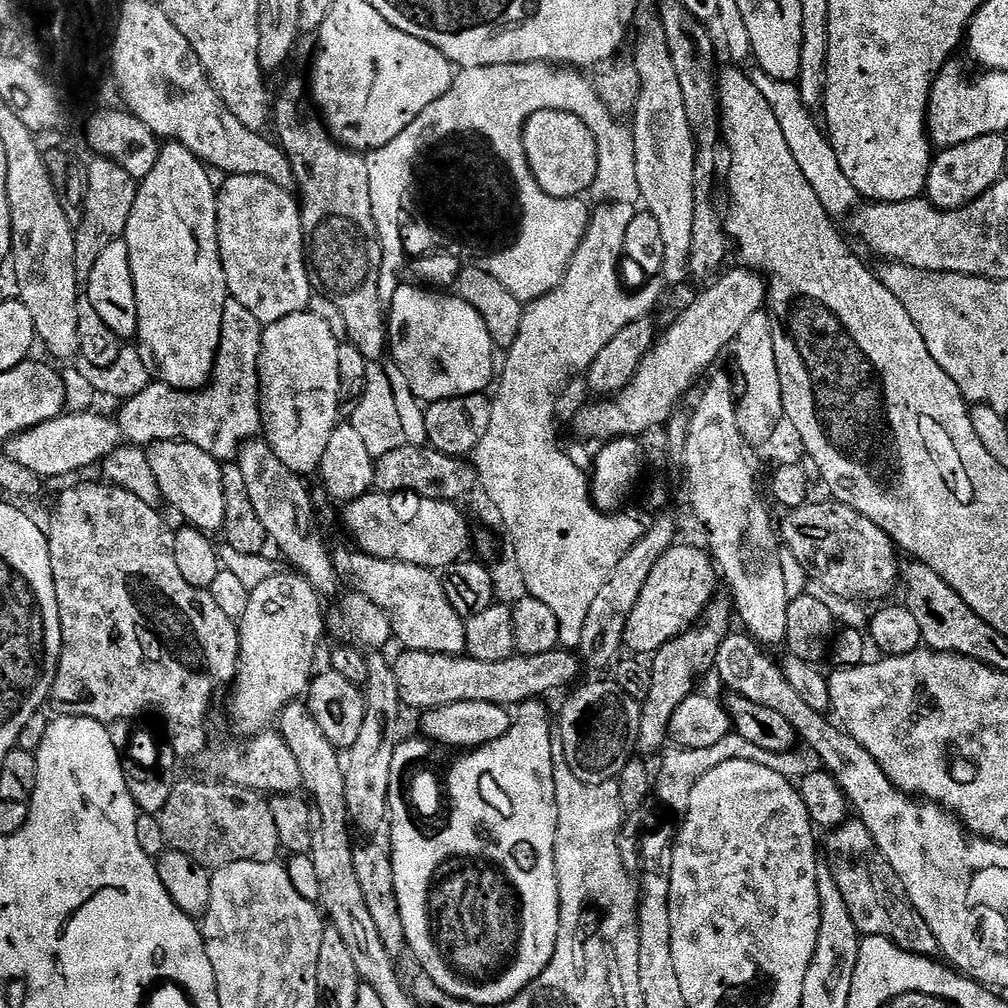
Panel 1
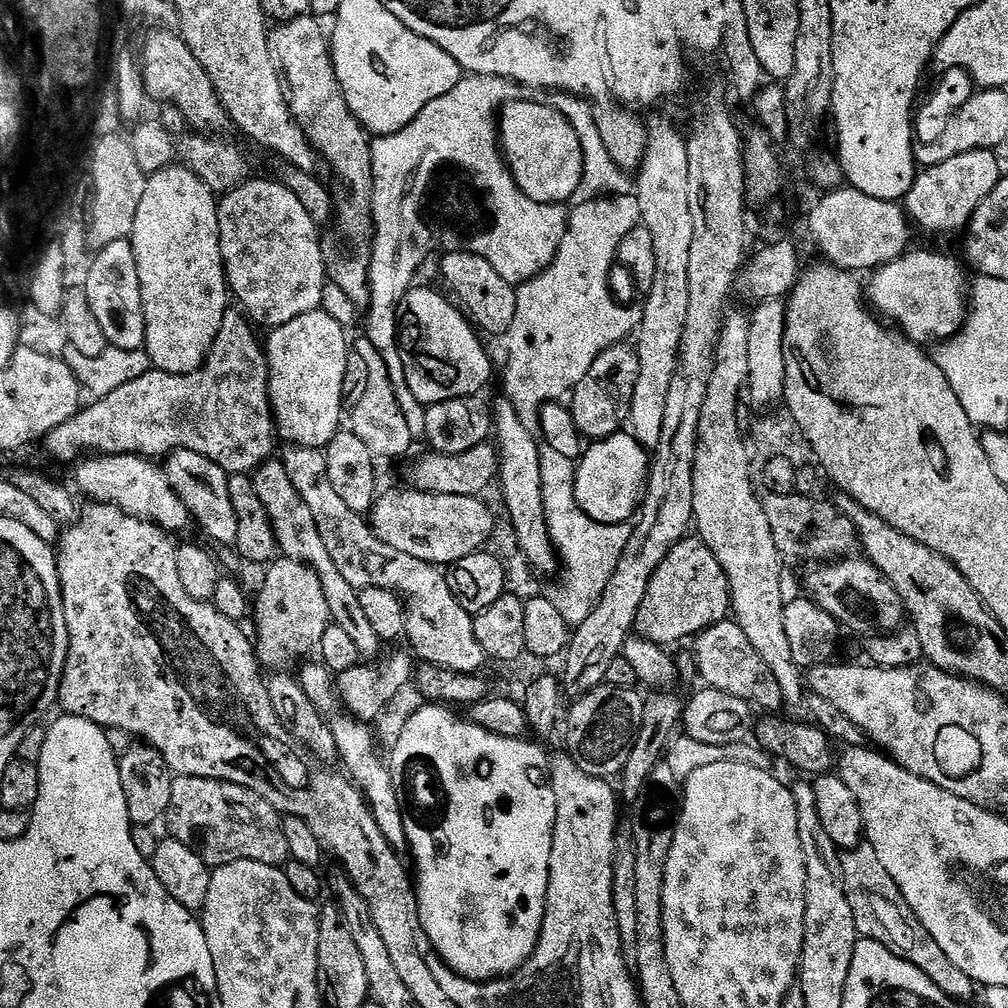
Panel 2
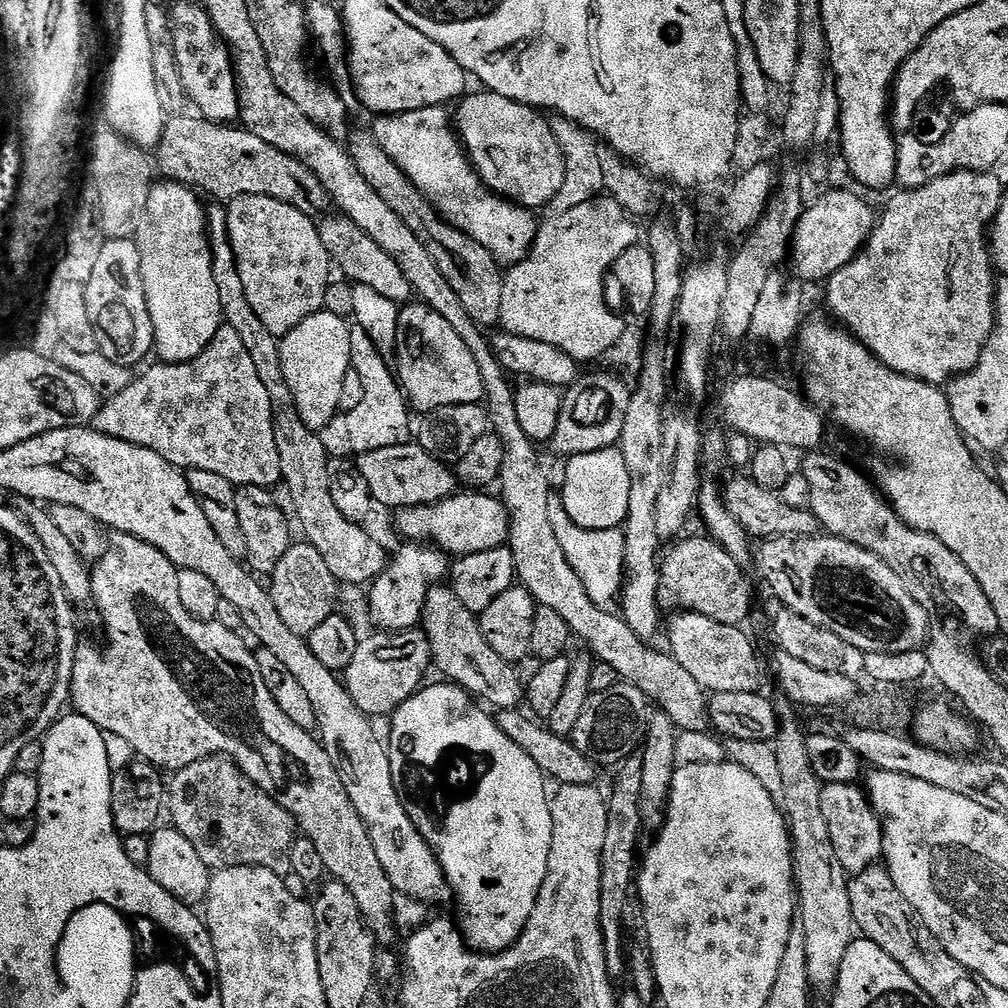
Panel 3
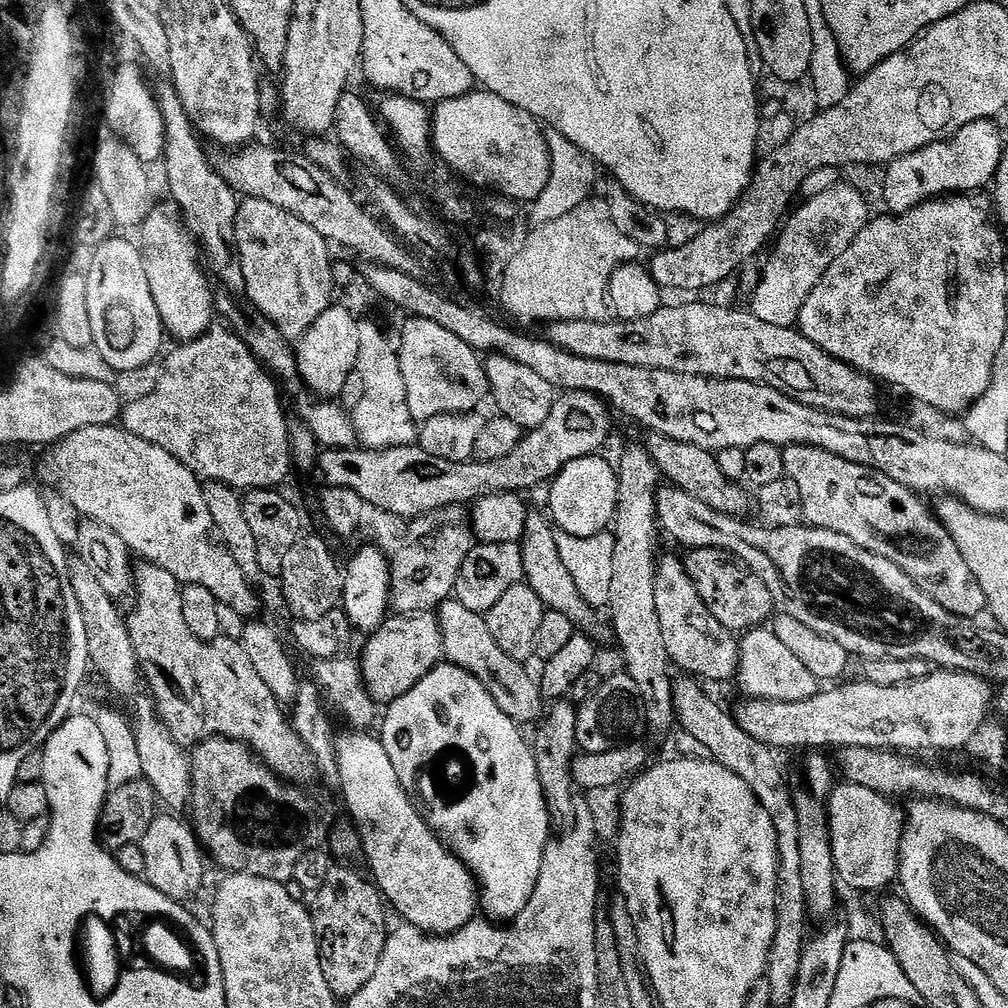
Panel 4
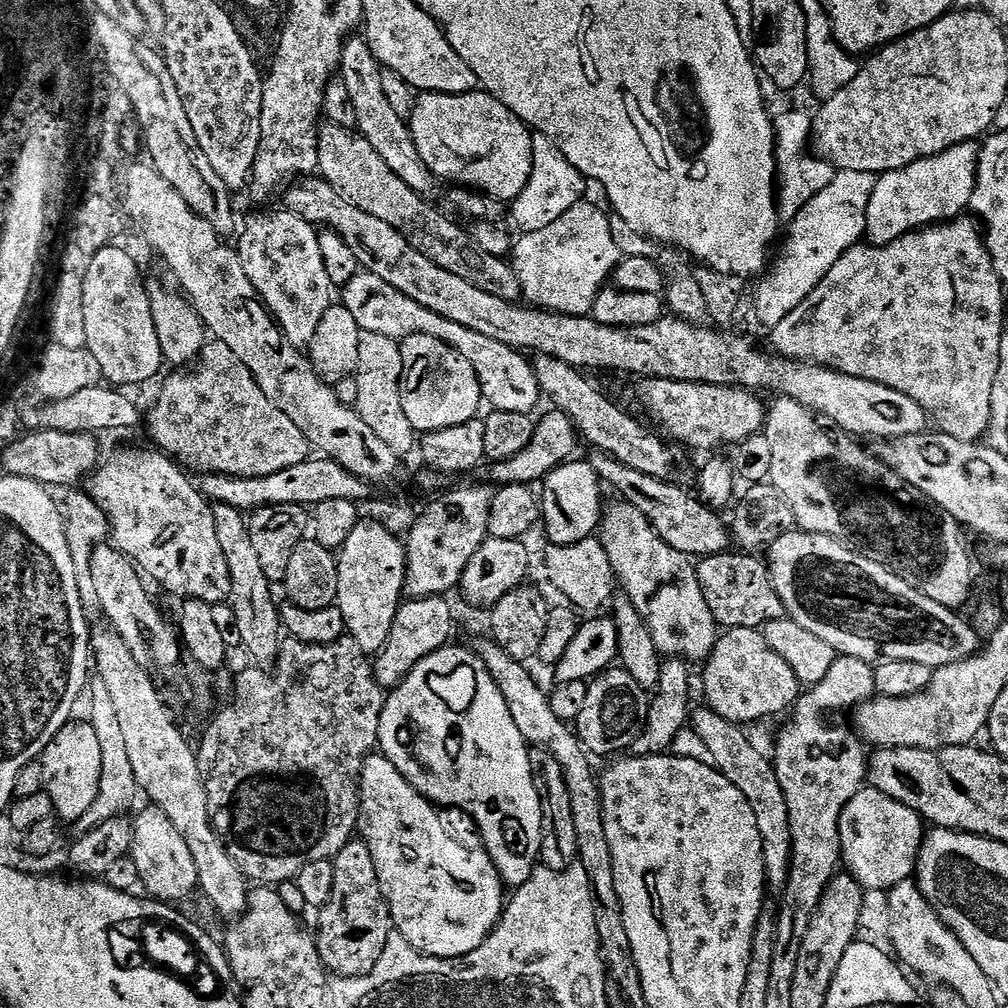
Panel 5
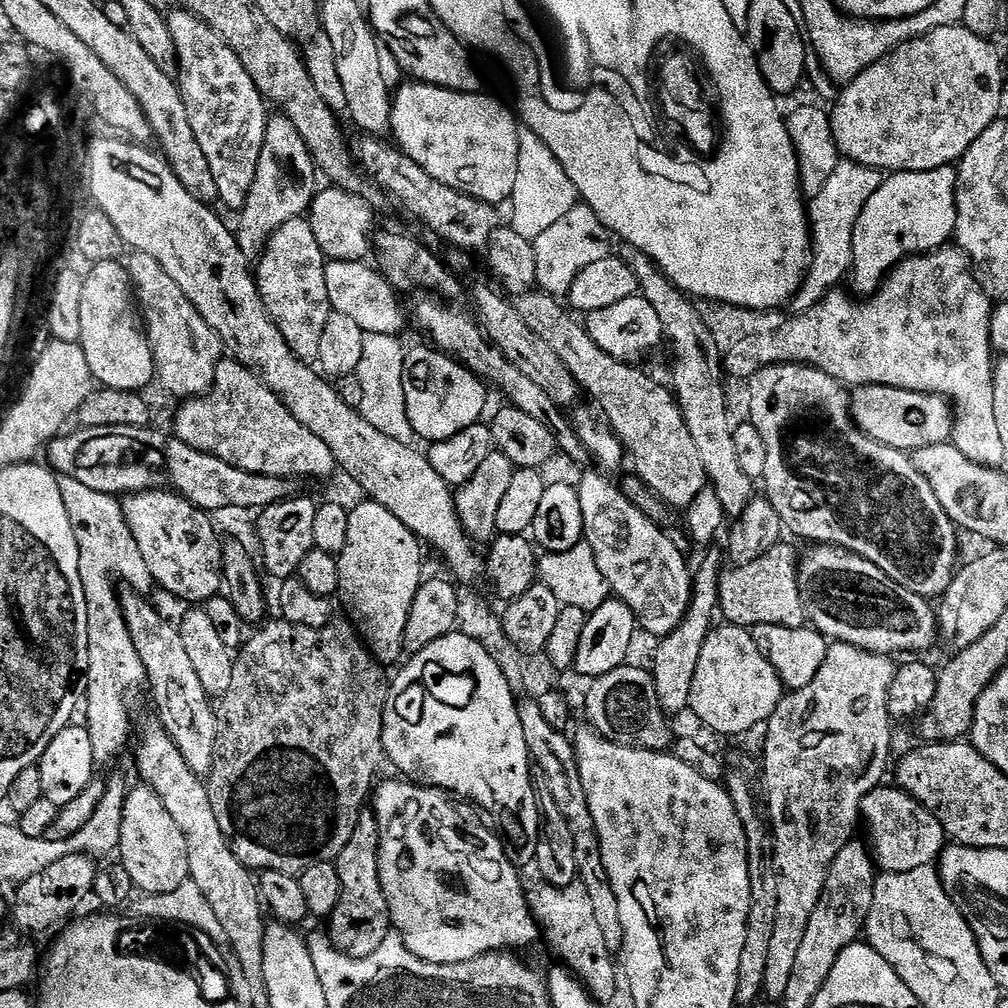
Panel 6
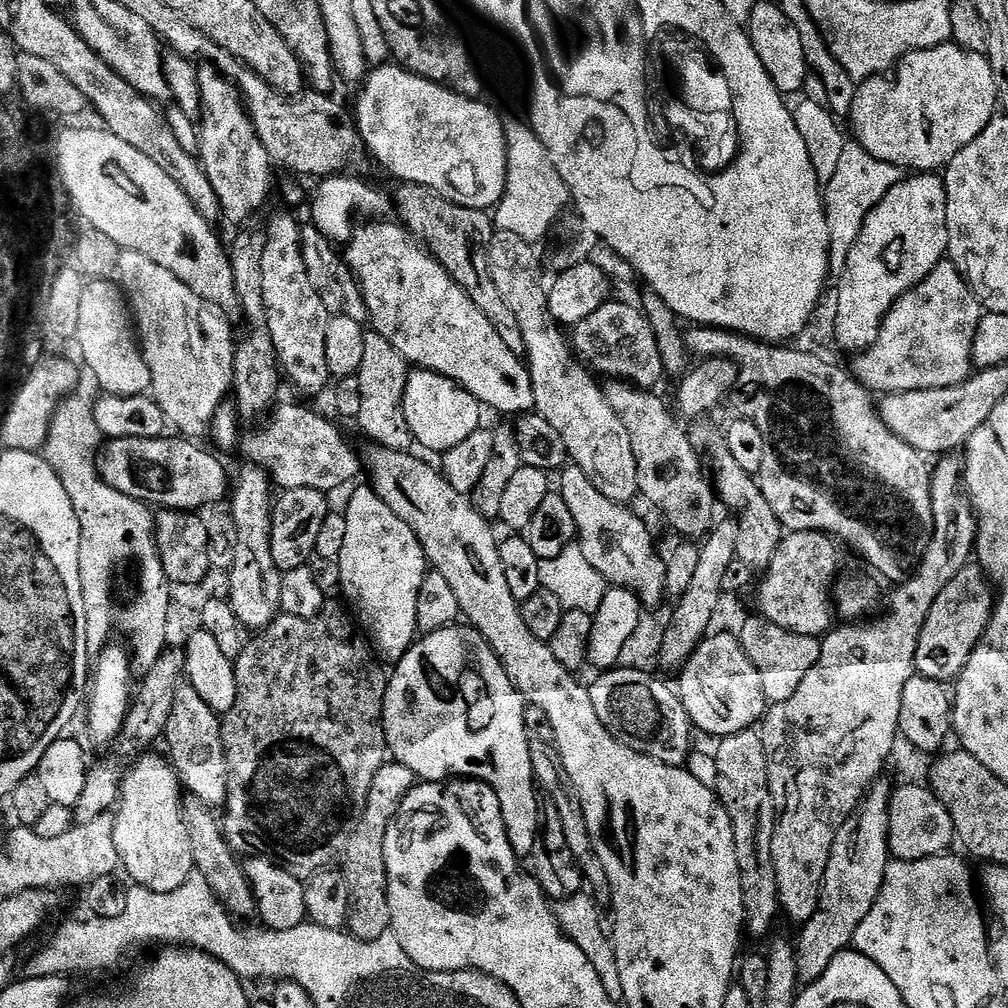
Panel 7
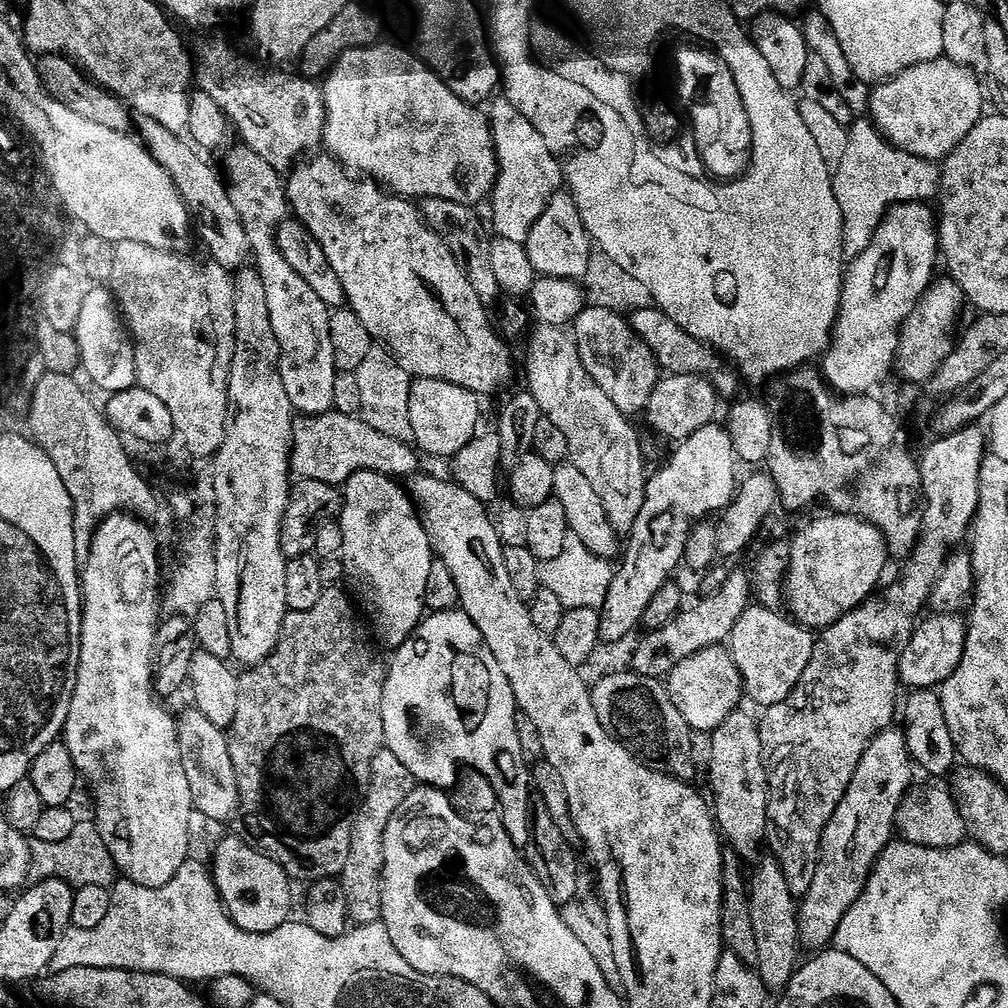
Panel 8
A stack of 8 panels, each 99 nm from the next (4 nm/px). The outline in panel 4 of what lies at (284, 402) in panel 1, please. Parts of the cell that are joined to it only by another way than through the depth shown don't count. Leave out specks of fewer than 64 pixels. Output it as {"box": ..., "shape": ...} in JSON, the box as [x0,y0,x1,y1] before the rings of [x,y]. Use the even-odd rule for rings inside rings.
{"box":[294,306,357,398],"shape":[[[339,306],[327,308],[322,318],[318,318],[318,322],[314,322],[314,326],[310,326],[310,330],[306,330],[306,334],[302,334],[300,339],[295,341],[294,351],[300,378],[303,387],[309,393],[320,398],[339,397],[342,386],[346,386],[346,378],[350,378],[350,374],[356,371],[357,319],[357,313],[352,313],[348,308],[339,308]]]}

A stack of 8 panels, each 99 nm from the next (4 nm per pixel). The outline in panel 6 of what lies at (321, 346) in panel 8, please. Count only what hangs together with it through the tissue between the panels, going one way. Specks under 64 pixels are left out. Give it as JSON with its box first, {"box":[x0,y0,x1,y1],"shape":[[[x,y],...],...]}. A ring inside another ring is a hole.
{"box":[166,8,333,361],"shape":[[[185,8],[171,9],[166,19],[177,44],[178,87],[194,138],[198,138],[198,146],[202,146],[206,162],[210,162],[214,183],[218,185],[219,203],[239,210],[250,194],[250,186],[254,186],[254,174],[258,170],[258,158],[266,138],[270,112],[267,112],[264,95],[258,86],[254,86],[254,78],[246,74],[246,66],[242,66],[238,54],[234,54],[218,30]],[[300,217],[284,223],[272,235],[271,242],[265,248],[263,255],[259,257],[257,264],[260,265],[255,265],[254,275],[260,297],[266,310],[271,314],[272,320],[278,326],[282,338],[286,338],[286,346],[290,346],[290,350],[294,350],[294,354],[300,360],[318,361],[318,350],[322,346],[322,330],[326,330],[326,322],[331,318],[333,311],[326,290],[326,274],[324,273],[326,259],[322,250],[319,249],[318,241],[314,238],[307,219]]]}

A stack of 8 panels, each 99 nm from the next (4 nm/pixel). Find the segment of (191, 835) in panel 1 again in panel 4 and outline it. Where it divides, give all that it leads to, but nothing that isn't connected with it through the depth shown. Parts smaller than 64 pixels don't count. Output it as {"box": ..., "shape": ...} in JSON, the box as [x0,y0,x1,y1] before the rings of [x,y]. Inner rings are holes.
{"box":[190,736,330,885],"shape":[[[212,736],[191,749],[190,763],[190,824],[201,849],[211,859],[213,856],[225,873],[245,872],[287,885],[302,856],[329,839],[330,824],[304,793],[307,791],[281,780],[245,744]]]}

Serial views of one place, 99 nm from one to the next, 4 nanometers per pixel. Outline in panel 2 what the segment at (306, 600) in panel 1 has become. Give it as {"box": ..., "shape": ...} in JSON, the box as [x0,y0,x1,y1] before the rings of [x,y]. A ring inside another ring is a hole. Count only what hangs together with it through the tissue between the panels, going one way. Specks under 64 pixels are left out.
{"box":[254,558,332,670],"shape":[[[276,558],[267,565],[266,571],[264,585],[256,600],[254,596],[256,659],[265,669],[284,670],[287,664],[295,665],[319,649],[322,634],[326,634],[332,615],[326,606],[326,596],[322,594],[320,582],[311,568],[297,560]]]}

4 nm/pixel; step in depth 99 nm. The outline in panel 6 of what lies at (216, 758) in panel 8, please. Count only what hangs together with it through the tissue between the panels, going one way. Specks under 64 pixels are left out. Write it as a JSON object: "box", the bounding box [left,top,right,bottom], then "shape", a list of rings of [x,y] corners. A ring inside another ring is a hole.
{"box":[118,587,216,777],"shape":[[[121,587],[118,595],[134,650],[138,650],[138,658],[142,658],[147,687],[152,687],[152,696],[160,711],[159,723],[170,734],[174,746],[178,746],[182,752],[182,758],[186,758],[186,766],[190,766],[196,776],[207,777],[214,758],[216,708],[208,692],[202,690],[198,673],[186,655],[179,627],[173,621],[171,624],[164,620],[163,614],[151,604],[151,599],[147,595],[140,595],[132,587]]]}

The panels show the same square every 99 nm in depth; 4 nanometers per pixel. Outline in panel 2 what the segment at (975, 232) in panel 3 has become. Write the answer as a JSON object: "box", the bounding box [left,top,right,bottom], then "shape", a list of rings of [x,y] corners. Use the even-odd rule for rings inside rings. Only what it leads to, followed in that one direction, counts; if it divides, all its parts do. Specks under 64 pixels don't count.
{"box":[867,148,1002,345],"shape":[[[983,148],[946,158],[938,166],[926,168],[916,173],[916,180],[910,186],[902,207],[911,223],[924,232],[956,232],[967,229],[972,215],[982,206],[982,202],[992,193],[994,186],[1002,178],[1000,160],[995,151]],[[920,248],[917,252],[909,250],[867,277],[867,303],[885,321],[893,320],[888,322],[916,345],[935,345],[950,340],[964,327],[966,319],[966,268],[961,261],[960,264],[954,257],[939,256],[928,248]]]}

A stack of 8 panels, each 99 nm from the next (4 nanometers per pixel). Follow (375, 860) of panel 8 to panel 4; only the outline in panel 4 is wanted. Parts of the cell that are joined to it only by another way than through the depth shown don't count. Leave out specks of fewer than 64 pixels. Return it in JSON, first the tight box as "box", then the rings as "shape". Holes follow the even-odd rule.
{"box":[310,862,390,1002],"shape":[[[340,862],[332,867],[326,878],[326,886],[314,893],[313,900],[316,901],[310,904],[320,943],[322,974],[326,974],[326,986],[330,986],[340,1002],[346,1002],[358,994],[358,990],[362,990],[370,978],[374,978],[378,962],[382,962],[382,950],[390,931],[386,901],[380,895],[379,888],[365,873],[364,877],[358,869],[347,868],[344,864],[347,863]]]}

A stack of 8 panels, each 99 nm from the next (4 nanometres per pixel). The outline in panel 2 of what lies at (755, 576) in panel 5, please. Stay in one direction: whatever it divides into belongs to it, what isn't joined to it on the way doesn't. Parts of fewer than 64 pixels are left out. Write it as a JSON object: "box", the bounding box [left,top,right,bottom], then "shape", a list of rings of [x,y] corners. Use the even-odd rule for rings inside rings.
{"box":[635,538,732,646],"shape":[[[685,538],[676,543],[674,550],[662,558],[662,566],[654,570],[654,578],[646,586],[646,596],[642,598],[642,604],[638,606],[636,615],[635,635],[641,640],[649,640],[661,646],[676,644],[679,640],[695,637],[712,627],[713,624],[723,624],[729,619],[732,607],[732,595],[728,589],[728,579],[712,551],[704,545],[699,538]]]}

